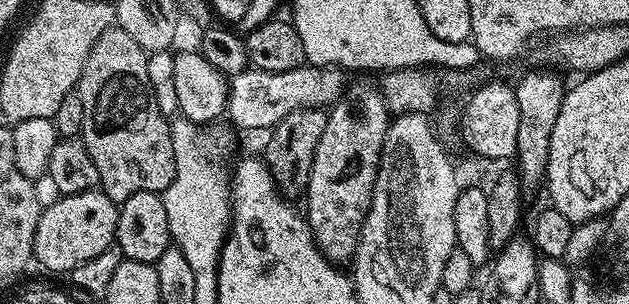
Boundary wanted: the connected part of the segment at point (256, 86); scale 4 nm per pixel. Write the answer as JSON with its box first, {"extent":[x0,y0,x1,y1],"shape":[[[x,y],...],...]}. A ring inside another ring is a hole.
{"extent":[227,65,346,132],"shape":[[[302,65],[287,72],[265,72],[256,69],[241,71],[232,76],[227,83],[230,119],[228,122],[234,128],[242,127],[245,131],[264,132],[266,129],[272,129],[279,121],[283,121],[287,113],[295,113],[295,109],[304,107],[328,109],[346,94],[345,75],[346,72],[339,67],[312,65]]]}

